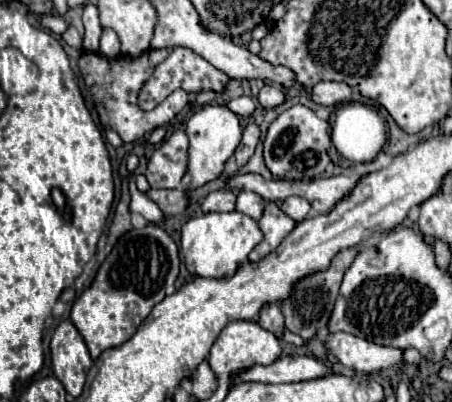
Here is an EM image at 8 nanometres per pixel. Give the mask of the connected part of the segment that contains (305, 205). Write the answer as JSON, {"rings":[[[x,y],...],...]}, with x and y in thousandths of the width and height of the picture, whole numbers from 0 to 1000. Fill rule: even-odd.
{"rings":[[[637,490],[637,495],[624,500],[619,515],[624,515],[624,525],[633,535],[642,535],[655,550],[677,545],[681,530],[686,530],[686,505],[677,495],[668,495],[668,490]]]}

